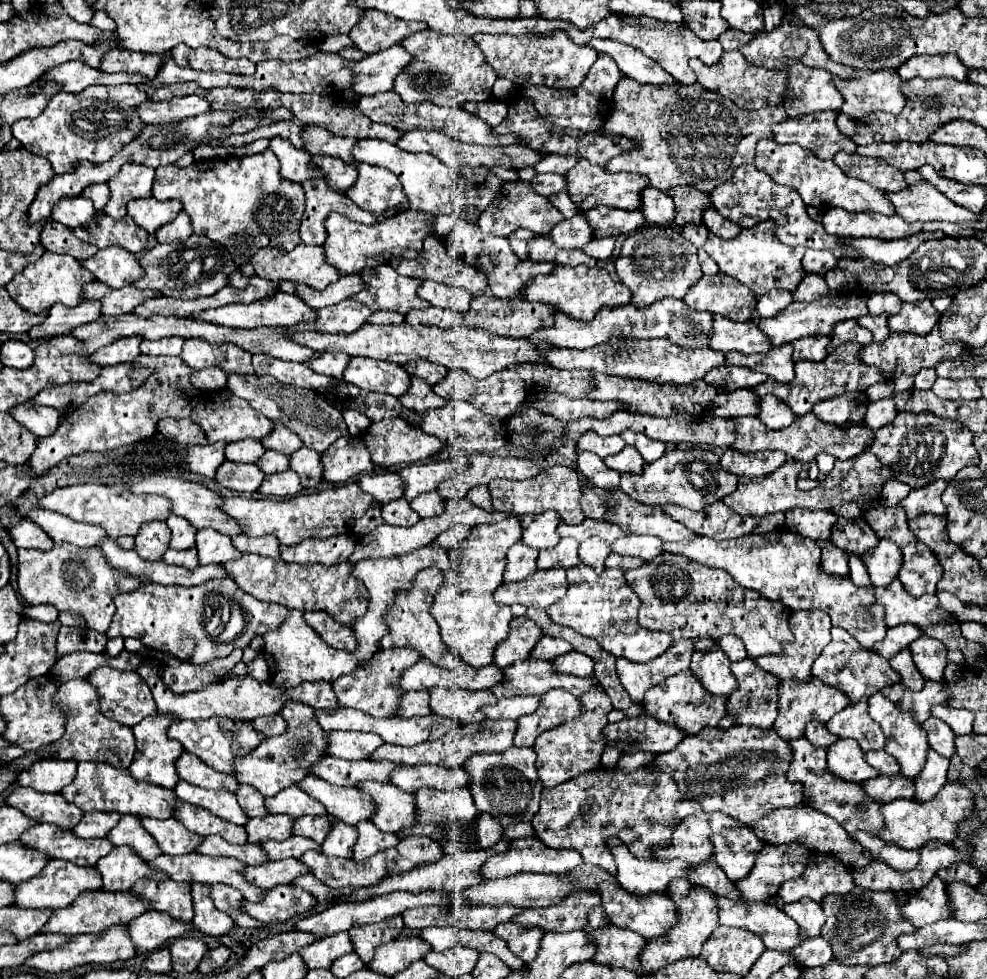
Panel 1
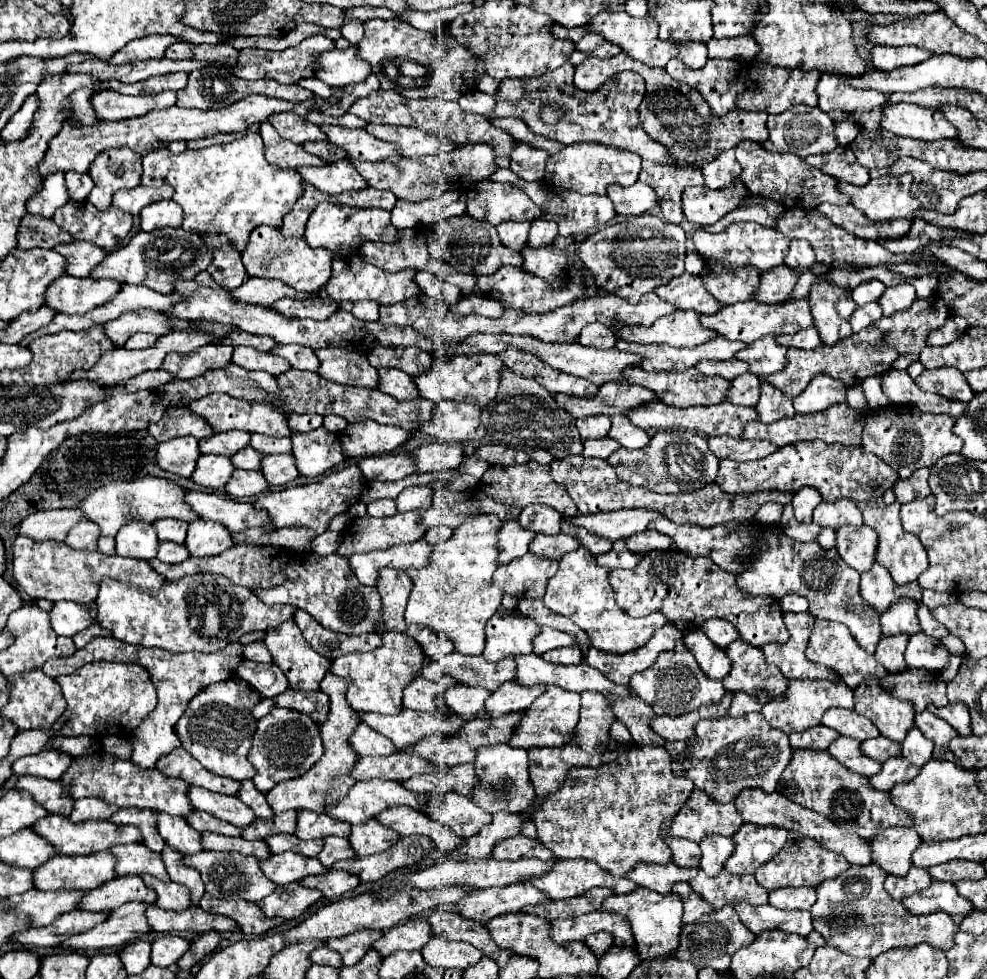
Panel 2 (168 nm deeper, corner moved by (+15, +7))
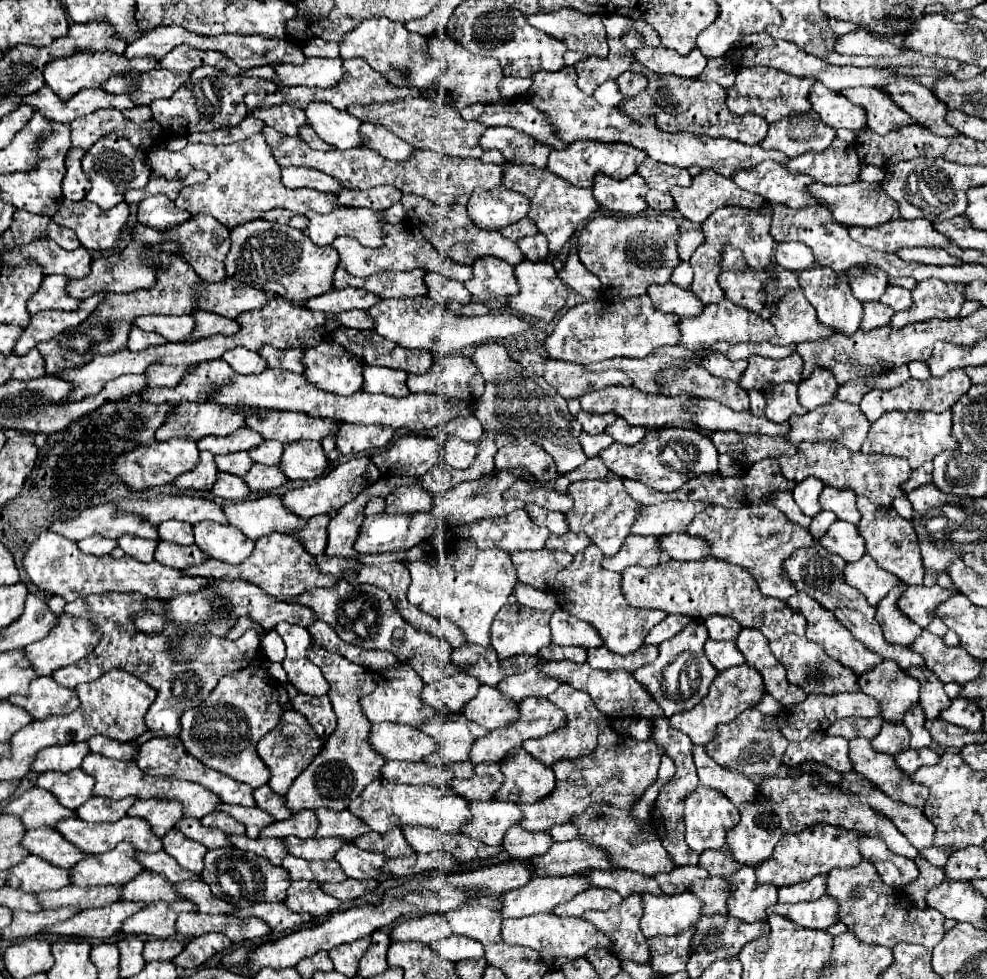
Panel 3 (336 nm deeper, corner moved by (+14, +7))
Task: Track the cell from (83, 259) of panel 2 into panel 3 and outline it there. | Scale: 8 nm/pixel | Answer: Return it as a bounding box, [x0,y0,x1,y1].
[2,239,92,279]

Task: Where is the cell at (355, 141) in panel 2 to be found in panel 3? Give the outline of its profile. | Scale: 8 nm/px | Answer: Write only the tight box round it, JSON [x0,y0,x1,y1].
[304,103,366,149]

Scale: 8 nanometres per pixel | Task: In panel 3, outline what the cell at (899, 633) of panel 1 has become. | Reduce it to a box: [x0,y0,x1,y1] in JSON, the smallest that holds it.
[898,585,956,629]

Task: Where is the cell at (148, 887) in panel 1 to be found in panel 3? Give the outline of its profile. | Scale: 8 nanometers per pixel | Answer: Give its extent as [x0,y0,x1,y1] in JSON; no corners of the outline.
[174,881,236,913]

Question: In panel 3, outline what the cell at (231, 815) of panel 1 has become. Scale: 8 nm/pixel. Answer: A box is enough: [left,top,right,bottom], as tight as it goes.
[216,803,274,839]

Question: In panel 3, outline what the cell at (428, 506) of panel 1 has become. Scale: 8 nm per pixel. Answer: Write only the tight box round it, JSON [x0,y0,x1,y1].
[386,487,432,513]

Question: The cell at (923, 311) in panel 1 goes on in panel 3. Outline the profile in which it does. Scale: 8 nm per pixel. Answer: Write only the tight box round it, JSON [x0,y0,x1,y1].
[880,285,912,313]

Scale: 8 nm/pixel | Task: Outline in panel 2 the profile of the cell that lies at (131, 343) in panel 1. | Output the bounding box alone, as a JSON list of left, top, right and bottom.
[105,311,173,347]

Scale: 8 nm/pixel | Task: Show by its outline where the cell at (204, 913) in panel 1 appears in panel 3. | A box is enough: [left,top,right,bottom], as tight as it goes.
[162,829,206,875]

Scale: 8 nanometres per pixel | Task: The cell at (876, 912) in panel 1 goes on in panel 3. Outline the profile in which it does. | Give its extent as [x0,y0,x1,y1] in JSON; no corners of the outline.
[826,861,944,949]

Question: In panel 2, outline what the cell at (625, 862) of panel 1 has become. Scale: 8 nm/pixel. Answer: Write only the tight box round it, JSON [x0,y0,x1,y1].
[629,861,697,894]

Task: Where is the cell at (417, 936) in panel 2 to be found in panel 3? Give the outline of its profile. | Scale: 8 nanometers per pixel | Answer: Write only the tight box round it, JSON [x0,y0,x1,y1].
[390,913,452,945]

